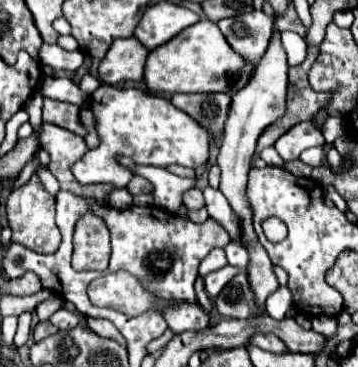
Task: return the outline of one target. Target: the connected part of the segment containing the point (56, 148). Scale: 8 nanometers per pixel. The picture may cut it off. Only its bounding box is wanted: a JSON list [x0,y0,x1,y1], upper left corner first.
[41,122,113,204]

